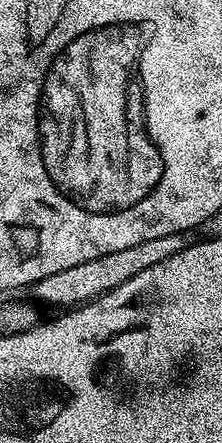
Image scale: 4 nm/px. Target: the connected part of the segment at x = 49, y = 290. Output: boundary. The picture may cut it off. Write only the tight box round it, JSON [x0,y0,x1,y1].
[30,232,193,307]

